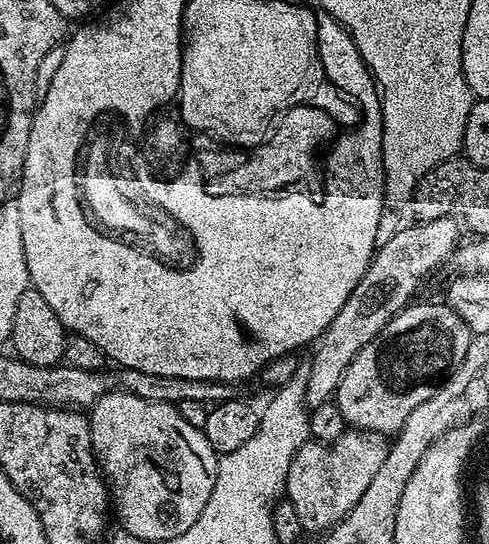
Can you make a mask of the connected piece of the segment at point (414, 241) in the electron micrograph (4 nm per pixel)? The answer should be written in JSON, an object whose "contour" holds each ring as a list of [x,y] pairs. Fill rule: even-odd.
{"contour":[[[455,216],[429,222],[416,220],[413,223],[413,226],[404,226],[401,230],[394,231],[388,239],[385,237],[377,245],[376,253],[372,255],[372,263],[366,268],[362,280],[358,280],[346,304],[342,304],[338,316],[330,320],[330,324],[316,339],[311,351],[313,354],[308,371],[305,406],[315,408],[335,395],[338,384],[346,368],[350,368],[354,356],[358,356],[358,352],[362,352],[362,348],[366,348],[370,340],[378,337],[382,328],[386,328],[389,320],[417,297],[416,289],[423,284],[424,277],[431,270],[438,269],[443,262],[445,265],[457,246],[461,245],[462,223]]]}

